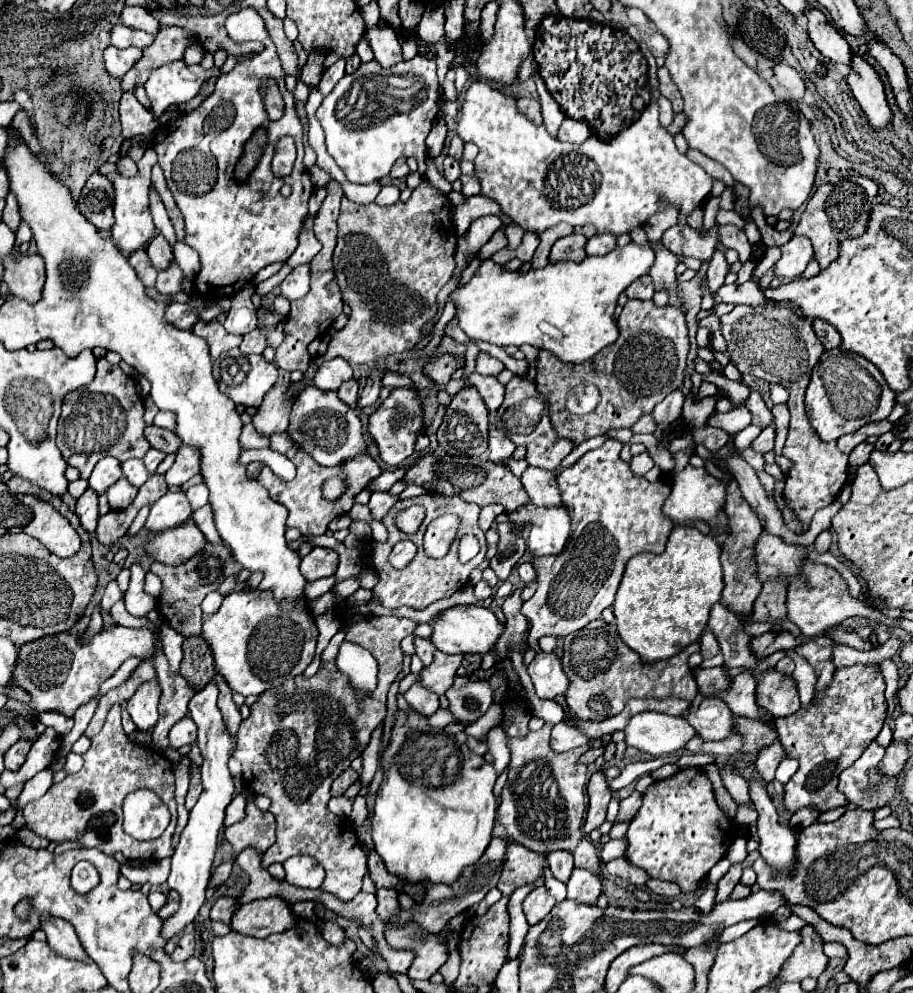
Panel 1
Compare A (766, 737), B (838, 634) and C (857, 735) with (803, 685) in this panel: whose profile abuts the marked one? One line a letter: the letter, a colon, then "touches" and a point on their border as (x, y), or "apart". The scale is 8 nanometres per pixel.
A: apart
B: apart
C: touches (808, 703)

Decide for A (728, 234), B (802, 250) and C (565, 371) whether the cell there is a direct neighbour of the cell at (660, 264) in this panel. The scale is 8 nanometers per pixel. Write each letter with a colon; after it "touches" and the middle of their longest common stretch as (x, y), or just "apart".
A: apart
B: apart
C: touches (674, 305)

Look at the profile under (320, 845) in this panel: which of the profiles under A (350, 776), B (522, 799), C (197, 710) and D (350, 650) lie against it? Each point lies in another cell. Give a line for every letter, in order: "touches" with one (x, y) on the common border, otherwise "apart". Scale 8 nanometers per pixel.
A: touches (336, 778)
B: apart
C: touches (234, 747)
D: touches (345, 674)

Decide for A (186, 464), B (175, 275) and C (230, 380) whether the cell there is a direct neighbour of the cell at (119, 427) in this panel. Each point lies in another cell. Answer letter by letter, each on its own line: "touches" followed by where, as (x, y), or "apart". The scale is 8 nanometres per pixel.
A: apart
B: apart
C: apart

